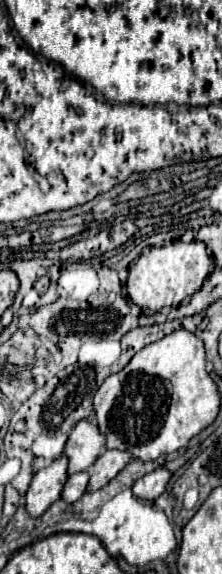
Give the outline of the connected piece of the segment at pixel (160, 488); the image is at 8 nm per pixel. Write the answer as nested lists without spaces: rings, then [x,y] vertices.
[[[157,468],[151,474],[137,478],[131,486],[131,492],[143,500],[155,500],[157,496],[161,496],[165,492],[169,478],[171,478],[171,472],[167,472],[165,468]]]

